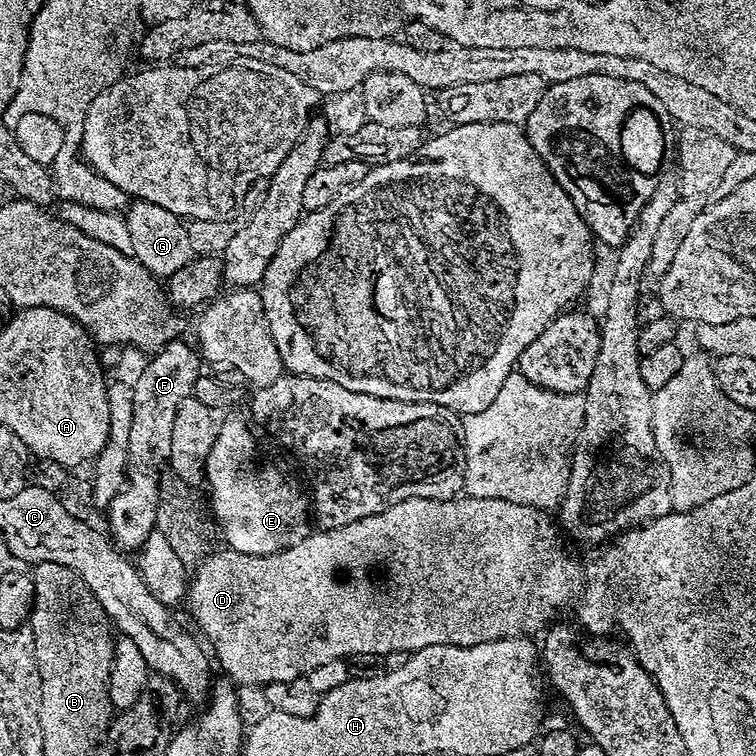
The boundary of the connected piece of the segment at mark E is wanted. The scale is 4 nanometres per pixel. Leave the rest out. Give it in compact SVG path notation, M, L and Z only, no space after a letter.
M232 415L219 421L204 471L212 515L218 521L219 535L231 551L259 556L278 553L309 536L310 504L300 497L294 485L284 481L278 469L267 468L252 457L256 444L248 429L249 421Z

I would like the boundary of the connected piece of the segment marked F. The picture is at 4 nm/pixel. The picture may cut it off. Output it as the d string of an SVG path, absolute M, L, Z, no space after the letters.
M184 338L172 340L149 359L152 361L141 370L140 377L132 384L134 418L130 421L126 487L108 503L106 509L107 531L116 547L121 550L140 550L154 535L160 477L170 458L174 418L178 414L178 406L182 406L186 398L193 396L194 384L202 374L202 357L189 344Z

